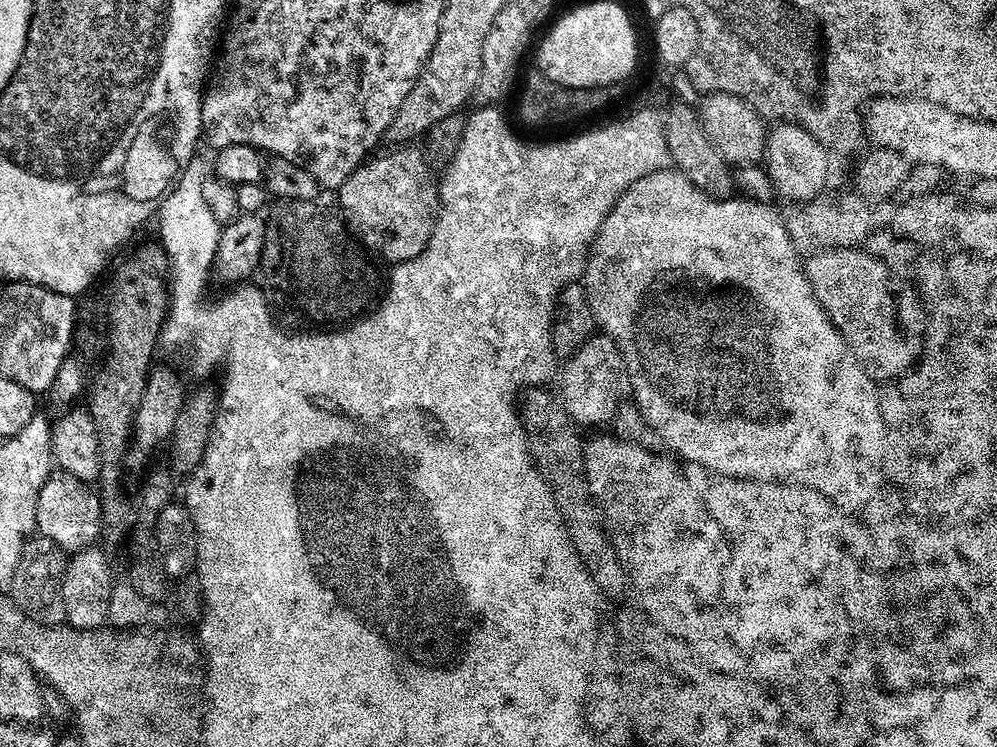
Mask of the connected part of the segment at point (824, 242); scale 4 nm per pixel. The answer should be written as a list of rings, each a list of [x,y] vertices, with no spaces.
[[[825,190],[809,200],[785,203],[780,220],[786,226],[786,238],[790,238],[790,246],[794,246],[797,256],[807,258],[830,250],[860,248],[863,240],[874,231],[873,205],[854,190],[847,191]]]

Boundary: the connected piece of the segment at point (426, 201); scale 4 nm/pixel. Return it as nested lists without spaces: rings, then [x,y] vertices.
[[[392,146],[381,156],[365,159],[338,189],[339,207],[361,229],[380,235],[384,256],[392,266],[405,264],[426,250],[440,213],[440,185],[428,169],[430,161],[425,149],[416,147],[420,146]]]

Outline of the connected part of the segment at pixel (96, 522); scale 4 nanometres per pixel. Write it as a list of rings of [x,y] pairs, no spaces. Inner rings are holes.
[[[53,470],[46,482],[42,482],[36,503],[36,532],[50,538],[65,554],[93,547],[101,539],[103,519],[101,493],[93,485],[82,482],[82,478]]]

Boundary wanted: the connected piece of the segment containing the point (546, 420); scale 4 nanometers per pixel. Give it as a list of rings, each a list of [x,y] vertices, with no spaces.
[[[543,387],[529,388],[519,397],[518,407],[520,421],[526,434],[526,446],[530,450],[530,458],[554,502],[558,506],[558,514],[562,514],[562,522],[566,526],[566,534],[570,534],[570,542],[574,542],[574,550],[578,550],[578,558],[582,558],[582,566],[586,566],[586,574],[594,578],[594,586],[599,588],[605,597],[616,600],[629,587],[628,576],[624,573],[622,562],[608,541],[608,535],[600,524],[600,513],[596,511],[596,501],[590,494],[586,474],[584,473],[584,440],[581,429],[568,416],[567,410],[557,397],[544,392]]]

